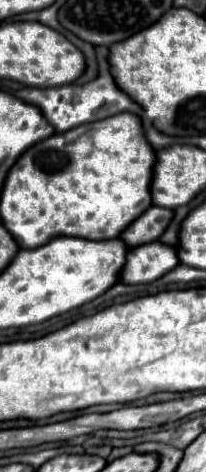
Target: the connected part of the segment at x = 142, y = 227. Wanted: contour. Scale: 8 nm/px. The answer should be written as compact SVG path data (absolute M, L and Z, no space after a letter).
M151 206L145 214L141 214L121 234L121 240L125 240L129 246L139 246L139 244L145 244L145 242L155 242L167 230L171 220L173 220L173 210L161 208L161 206Z

